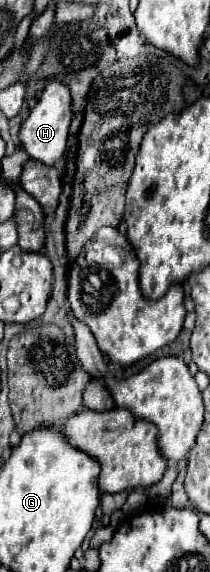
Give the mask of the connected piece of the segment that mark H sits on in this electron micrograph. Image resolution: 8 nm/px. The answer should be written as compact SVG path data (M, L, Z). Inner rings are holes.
M50 80L46 84L40 100L36 102L36 106L30 110L28 118L20 126L20 144L32 160L40 160L42 164L52 166L64 158L66 148L68 148L68 128L70 128L70 118L72 118L70 102L72 102L70 92L64 84L56 80Z

